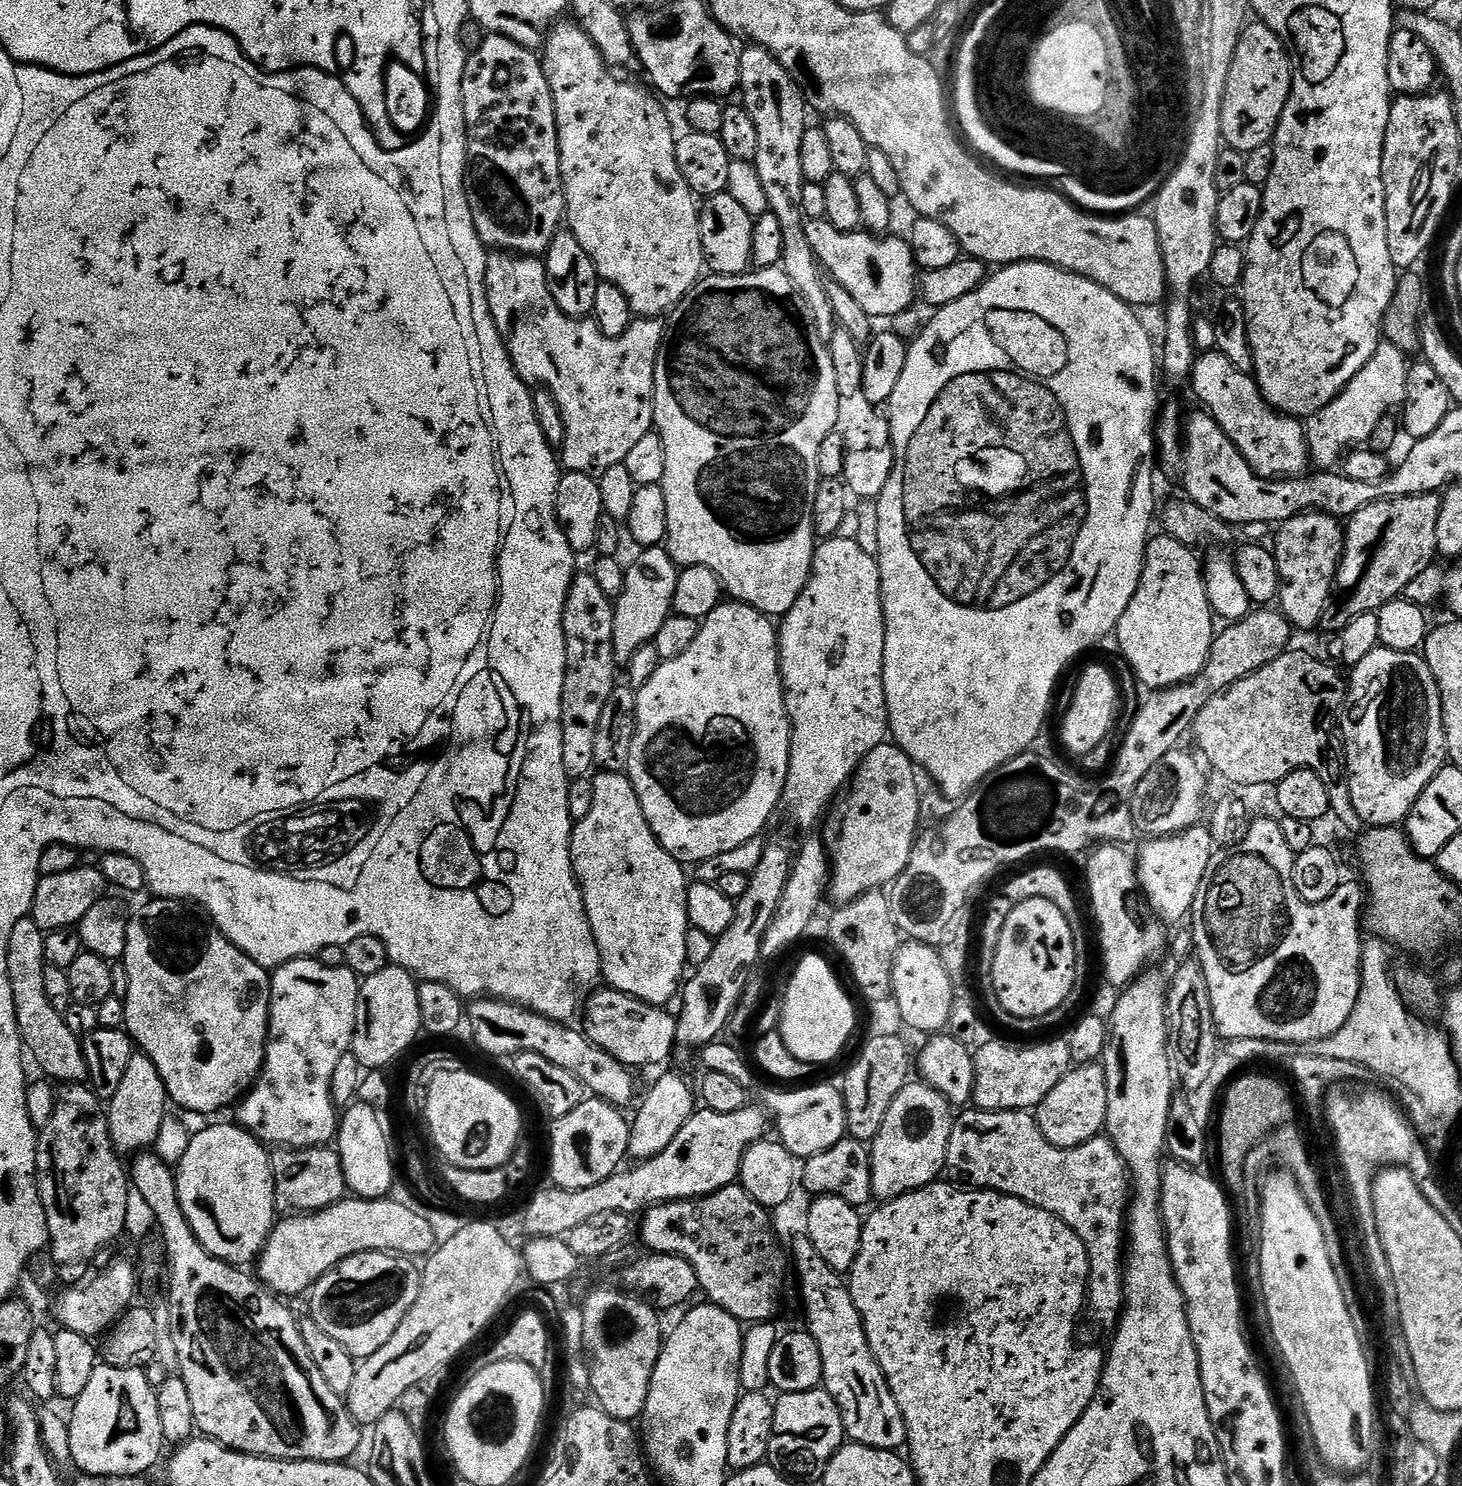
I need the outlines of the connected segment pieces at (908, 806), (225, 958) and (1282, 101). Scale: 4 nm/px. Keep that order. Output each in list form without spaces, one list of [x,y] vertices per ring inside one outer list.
[[[895,742],[874,746],[856,767],[847,793],[848,809],[844,812],[840,841],[830,856],[827,895],[830,900],[832,896],[833,905],[849,904],[867,892],[887,889],[906,870],[921,831],[920,780],[916,772],[918,765]]]
[[[149,899],[149,904],[140,913],[133,915],[128,922],[126,934],[126,950],[122,963],[129,976],[129,990],[123,998],[125,1006],[125,1022],[123,1027],[132,1038],[133,1045],[149,1056],[158,1066],[158,1074],[162,1074],[162,1082],[168,1091],[169,1101],[188,1112],[220,1112],[223,1108],[231,1109],[247,1093],[248,1089],[260,1077],[264,1068],[264,1057],[268,1055],[268,1019],[270,1018],[270,1002],[272,1001],[272,978],[269,969],[258,966],[238,946],[231,944],[220,932],[220,927],[212,921],[199,907],[182,900]]]
[[[1259,22],[1249,23],[1242,38],[1238,38],[1234,66],[1230,66],[1230,79],[1226,82],[1226,94],[1222,98],[1220,133],[1223,143],[1245,154],[1271,143],[1291,89],[1292,57],[1288,49],[1278,34],[1270,30],[1270,26]]]

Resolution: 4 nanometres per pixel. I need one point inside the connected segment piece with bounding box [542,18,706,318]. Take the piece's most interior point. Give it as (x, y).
(626, 201)

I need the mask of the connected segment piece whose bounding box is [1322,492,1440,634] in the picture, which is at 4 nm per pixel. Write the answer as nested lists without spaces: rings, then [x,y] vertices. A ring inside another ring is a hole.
[[[1427,492],[1421,496],[1395,496],[1393,500],[1379,500],[1348,517],[1344,528],[1344,553],[1340,556],[1336,583],[1332,598],[1328,601],[1328,609],[1324,611],[1322,628],[1338,634],[1351,620],[1358,618],[1358,614],[1377,613],[1382,606],[1386,606],[1386,602],[1403,597],[1410,582],[1437,559],[1439,509],[1440,496]]]

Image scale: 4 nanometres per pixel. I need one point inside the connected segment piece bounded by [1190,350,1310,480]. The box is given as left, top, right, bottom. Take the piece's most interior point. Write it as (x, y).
(1274, 445)

